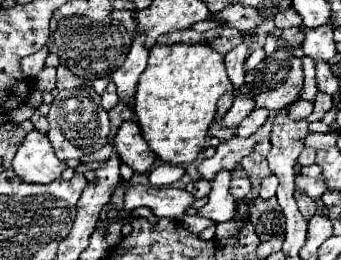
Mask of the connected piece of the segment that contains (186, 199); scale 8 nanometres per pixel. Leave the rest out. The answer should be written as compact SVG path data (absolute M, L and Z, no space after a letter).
M121 164L121 180L127 182L127 186L125 186L125 208L123 208L123 214L131 212L137 206L147 206L159 218L183 220L185 210L195 200L187 190L155 188L155 186L143 186L143 184L131 186L129 184L131 178L133 178L133 170L129 170L129 166Z

